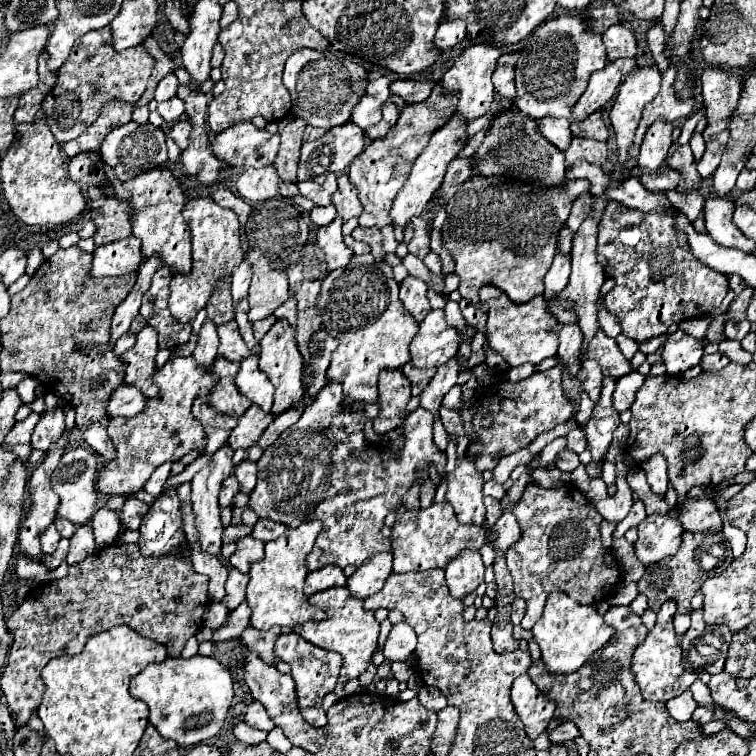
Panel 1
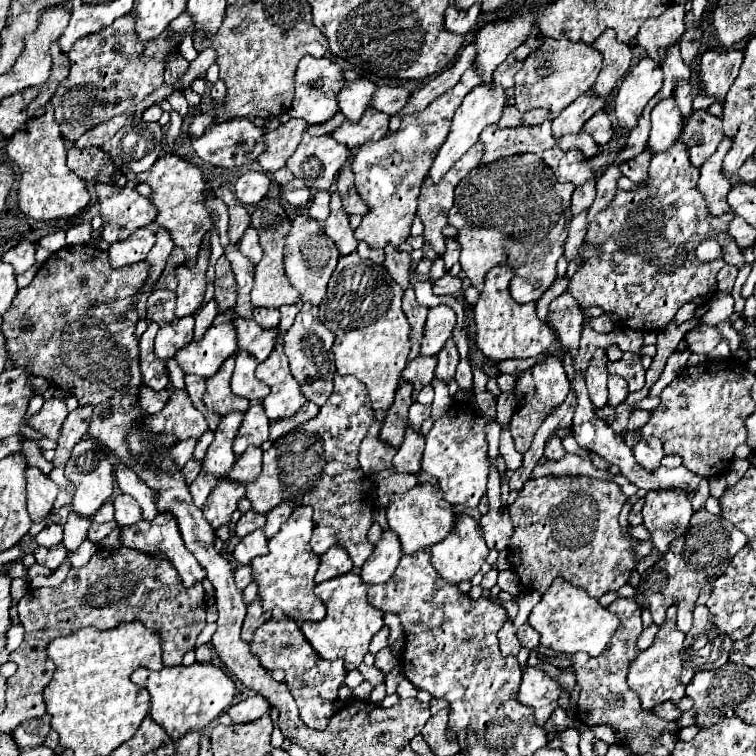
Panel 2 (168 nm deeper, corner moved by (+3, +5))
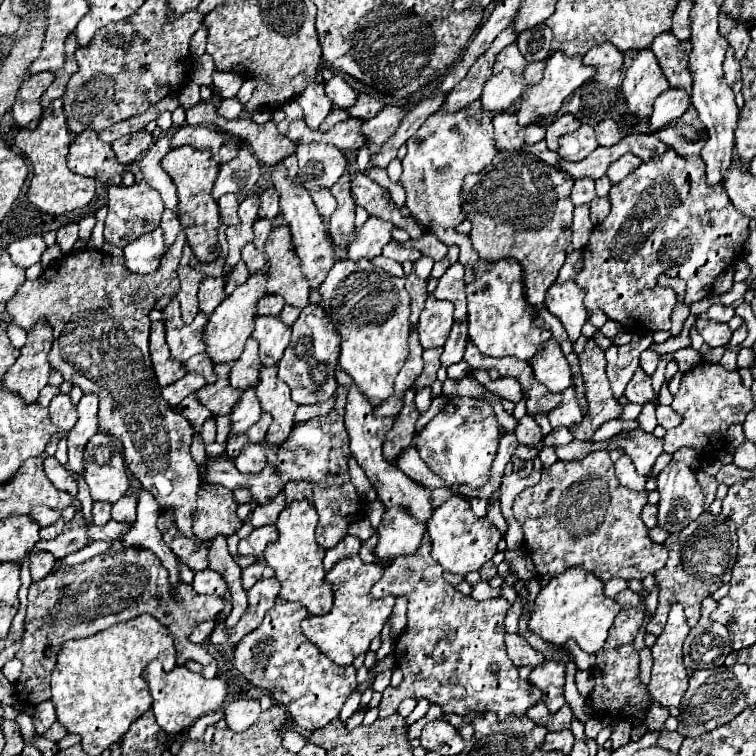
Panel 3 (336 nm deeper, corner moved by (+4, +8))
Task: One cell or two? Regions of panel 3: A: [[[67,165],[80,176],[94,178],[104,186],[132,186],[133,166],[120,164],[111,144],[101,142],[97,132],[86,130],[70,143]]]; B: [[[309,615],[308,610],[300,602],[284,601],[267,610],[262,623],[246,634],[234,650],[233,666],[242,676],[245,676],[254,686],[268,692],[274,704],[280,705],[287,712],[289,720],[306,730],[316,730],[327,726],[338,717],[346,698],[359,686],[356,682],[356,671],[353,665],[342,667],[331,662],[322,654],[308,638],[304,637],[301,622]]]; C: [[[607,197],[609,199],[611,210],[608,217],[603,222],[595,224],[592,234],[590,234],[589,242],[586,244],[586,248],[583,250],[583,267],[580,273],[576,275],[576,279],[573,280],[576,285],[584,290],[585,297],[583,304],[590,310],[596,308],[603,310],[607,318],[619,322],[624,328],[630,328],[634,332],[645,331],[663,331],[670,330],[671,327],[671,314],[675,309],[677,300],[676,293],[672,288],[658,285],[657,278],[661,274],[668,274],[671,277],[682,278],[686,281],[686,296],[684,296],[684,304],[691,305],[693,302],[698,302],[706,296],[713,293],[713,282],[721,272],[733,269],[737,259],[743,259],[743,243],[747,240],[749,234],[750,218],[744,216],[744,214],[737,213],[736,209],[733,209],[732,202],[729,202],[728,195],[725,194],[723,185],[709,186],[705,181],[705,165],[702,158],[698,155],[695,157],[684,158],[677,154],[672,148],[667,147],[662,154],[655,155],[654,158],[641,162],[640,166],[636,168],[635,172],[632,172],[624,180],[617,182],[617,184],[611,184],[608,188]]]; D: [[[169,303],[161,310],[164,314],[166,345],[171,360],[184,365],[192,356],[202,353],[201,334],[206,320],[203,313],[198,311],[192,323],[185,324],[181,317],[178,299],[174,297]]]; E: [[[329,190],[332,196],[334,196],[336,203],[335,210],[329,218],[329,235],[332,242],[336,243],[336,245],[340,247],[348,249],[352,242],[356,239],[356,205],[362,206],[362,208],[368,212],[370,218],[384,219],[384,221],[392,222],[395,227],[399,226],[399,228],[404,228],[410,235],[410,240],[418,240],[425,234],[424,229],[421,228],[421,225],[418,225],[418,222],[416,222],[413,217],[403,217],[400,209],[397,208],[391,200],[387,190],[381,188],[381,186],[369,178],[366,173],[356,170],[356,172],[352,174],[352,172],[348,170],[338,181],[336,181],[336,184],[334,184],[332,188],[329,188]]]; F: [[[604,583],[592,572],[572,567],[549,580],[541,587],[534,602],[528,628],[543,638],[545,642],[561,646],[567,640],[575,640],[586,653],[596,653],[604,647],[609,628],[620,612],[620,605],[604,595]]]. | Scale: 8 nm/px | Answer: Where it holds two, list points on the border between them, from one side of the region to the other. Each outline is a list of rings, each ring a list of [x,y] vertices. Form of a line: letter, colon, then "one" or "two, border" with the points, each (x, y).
A: one
B: one
C: one
D: one
E: two, border (352, 174), (348, 185), (348, 192), (357, 204)
F: one

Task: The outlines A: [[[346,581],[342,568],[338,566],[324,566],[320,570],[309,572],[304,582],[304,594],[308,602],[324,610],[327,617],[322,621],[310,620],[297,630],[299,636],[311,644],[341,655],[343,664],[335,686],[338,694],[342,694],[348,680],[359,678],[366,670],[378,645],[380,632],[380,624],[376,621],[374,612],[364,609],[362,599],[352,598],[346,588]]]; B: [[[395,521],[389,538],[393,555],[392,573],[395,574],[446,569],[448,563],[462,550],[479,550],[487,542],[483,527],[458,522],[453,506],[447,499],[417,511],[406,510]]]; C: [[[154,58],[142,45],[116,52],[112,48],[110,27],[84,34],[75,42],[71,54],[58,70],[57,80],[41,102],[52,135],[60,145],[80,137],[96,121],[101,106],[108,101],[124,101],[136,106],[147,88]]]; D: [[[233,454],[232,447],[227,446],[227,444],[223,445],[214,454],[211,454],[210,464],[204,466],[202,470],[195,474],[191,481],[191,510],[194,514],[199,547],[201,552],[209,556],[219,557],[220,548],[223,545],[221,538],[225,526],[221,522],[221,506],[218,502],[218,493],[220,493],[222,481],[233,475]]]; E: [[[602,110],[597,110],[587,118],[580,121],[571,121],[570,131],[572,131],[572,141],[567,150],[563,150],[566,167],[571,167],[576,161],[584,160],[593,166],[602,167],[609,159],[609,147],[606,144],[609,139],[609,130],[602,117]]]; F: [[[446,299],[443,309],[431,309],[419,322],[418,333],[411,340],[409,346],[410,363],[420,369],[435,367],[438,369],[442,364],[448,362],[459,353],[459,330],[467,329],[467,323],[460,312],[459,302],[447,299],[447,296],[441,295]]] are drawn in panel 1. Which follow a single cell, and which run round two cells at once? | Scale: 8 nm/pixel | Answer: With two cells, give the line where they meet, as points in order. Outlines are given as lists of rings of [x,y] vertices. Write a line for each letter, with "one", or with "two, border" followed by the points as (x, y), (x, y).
A: two, border (345, 586), (327, 587), (307, 597)
B: one
C: one
D: one
E: two, border (573, 137), (591, 137), (605, 141)
F: two, border (443, 309), (446, 322), (458, 331)

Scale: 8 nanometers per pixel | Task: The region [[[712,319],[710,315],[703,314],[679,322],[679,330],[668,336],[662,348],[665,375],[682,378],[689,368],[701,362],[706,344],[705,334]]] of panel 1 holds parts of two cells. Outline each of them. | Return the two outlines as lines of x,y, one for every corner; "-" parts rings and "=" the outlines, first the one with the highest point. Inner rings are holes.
707,314
697,316
696,318
689,318
688,320
679,322
678,329
687,332
687,334
690,334
693,338
703,340
705,339
706,331
708,331
707,329
710,327
712,319
713,318
=
682,330
670,334
661,352
665,375
682,378
689,368
701,362
705,344
705,339
698,340

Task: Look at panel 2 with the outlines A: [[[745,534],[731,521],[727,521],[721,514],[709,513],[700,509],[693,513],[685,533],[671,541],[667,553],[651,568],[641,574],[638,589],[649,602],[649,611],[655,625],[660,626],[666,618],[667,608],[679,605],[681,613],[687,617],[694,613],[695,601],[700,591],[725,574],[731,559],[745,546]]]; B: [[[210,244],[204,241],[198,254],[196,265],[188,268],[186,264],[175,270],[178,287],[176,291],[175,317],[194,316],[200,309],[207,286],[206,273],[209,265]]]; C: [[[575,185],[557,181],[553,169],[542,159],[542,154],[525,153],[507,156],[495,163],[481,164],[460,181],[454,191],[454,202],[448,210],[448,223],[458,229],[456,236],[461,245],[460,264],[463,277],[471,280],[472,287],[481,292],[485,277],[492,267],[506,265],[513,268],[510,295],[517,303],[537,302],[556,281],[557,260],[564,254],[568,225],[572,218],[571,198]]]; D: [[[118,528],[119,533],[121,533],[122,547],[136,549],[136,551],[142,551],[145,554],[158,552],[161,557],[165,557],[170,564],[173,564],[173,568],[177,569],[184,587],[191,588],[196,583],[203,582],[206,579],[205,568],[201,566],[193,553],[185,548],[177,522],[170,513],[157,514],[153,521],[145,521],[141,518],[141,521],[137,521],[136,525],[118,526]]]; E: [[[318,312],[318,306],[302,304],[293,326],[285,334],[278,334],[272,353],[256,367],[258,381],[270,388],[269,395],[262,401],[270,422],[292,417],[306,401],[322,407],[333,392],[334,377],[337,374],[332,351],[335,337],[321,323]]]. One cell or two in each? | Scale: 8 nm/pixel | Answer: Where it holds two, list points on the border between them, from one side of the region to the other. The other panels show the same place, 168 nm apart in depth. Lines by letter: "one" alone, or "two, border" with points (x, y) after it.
A: one
B: one
C: one
D: one
E: two, border (283, 335), (283, 352), (290, 373), (300, 393), (307, 400)

